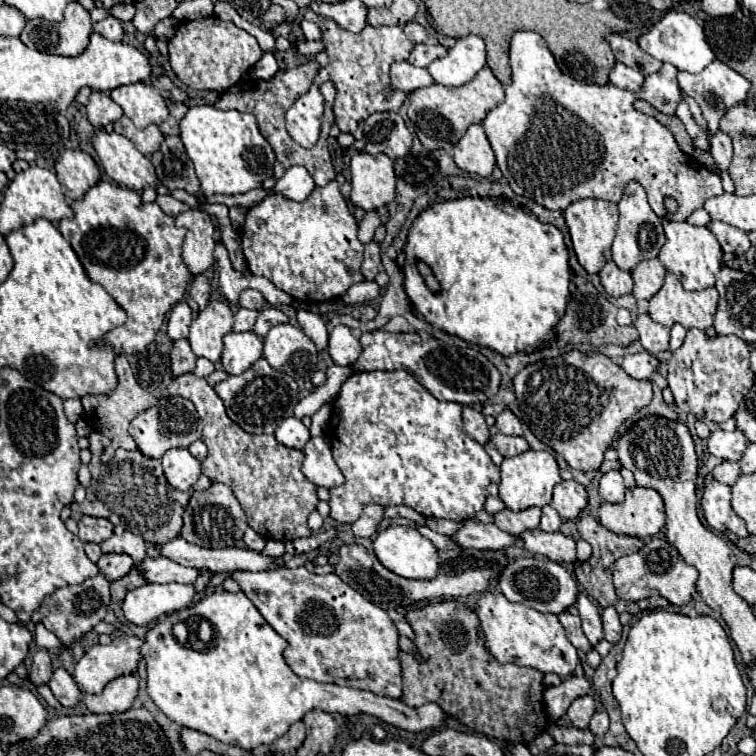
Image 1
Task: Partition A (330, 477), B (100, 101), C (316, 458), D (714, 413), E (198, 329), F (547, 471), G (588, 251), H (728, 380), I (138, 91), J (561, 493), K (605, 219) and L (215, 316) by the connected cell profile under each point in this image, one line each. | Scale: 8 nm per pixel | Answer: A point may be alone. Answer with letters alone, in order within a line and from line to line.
A C
B
D H
E L
F
G K
I
J

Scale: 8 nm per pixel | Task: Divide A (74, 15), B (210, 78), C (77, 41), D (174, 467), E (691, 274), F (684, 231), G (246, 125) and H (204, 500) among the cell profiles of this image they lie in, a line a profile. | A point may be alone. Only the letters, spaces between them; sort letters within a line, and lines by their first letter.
A C
B
D
E F
G
H

